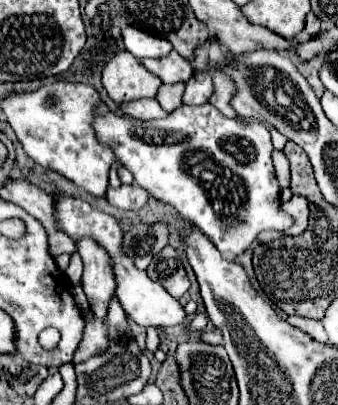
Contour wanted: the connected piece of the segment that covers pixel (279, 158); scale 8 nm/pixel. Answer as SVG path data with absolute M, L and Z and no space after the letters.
M274 150L272 160L274 160L278 184L280 184L282 188L284 188L284 186L290 186L290 166L288 166L288 158L286 158L280 150Z

